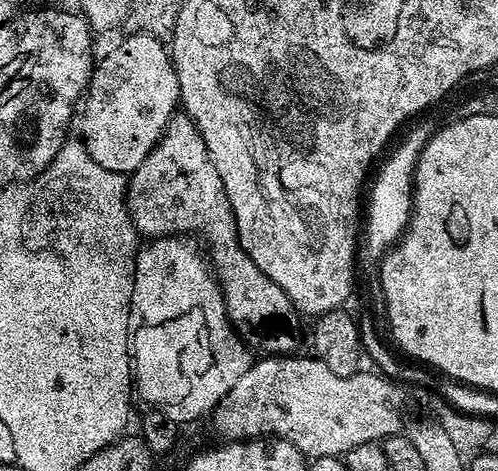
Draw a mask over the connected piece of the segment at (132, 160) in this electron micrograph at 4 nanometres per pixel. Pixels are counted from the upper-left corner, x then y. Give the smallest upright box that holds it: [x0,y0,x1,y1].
[80,33,181,174]

